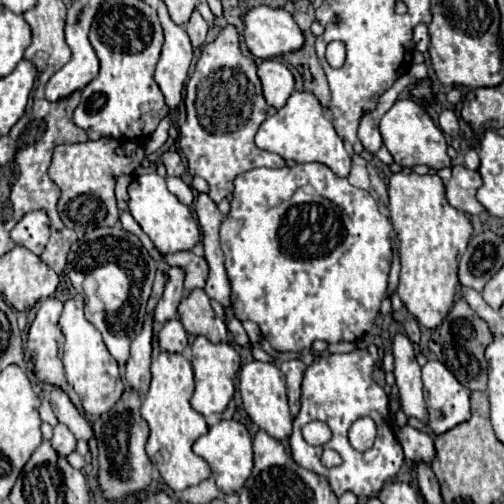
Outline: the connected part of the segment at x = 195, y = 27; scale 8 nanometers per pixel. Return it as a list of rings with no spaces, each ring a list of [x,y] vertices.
[[[198,11],[192,13],[192,19],[186,23],[186,33],[192,41],[194,49],[200,49],[200,45],[206,43],[206,35],[208,35],[208,23],[200,17]]]

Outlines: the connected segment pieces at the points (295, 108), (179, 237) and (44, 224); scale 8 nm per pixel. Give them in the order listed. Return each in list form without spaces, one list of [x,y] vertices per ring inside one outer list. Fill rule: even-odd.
[[[294,91],[288,97],[286,105],[260,125],[256,133],[256,147],[270,153],[278,153],[282,159],[294,159],[296,163],[304,163],[304,161],[324,163],[338,177],[346,177],[350,173],[350,155],[346,153],[342,139],[336,135],[332,121],[324,115],[320,101],[306,91],[302,93]]]
[[[146,173],[138,175],[130,185],[128,185],[128,209],[132,217],[138,221],[142,231],[152,239],[156,249],[164,255],[176,253],[176,251],[188,251],[192,249],[200,239],[200,227],[196,219],[192,217],[190,207],[182,205],[166,187],[164,177],[158,173]]]
[[[44,211],[26,213],[16,227],[10,231],[10,237],[16,245],[30,249],[36,255],[42,255],[48,237],[50,237],[50,219]]]

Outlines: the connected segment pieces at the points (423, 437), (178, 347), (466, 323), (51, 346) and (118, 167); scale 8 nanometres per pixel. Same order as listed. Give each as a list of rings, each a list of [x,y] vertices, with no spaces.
[[[404,425],[398,431],[398,443],[402,445],[406,459],[410,461],[430,463],[434,459],[434,441],[430,433],[422,433],[420,429]]]
[[[170,319],[168,323],[164,323],[164,327],[158,333],[158,343],[160,343],[162,351],[182,353],[182,349],[188,343],[188,335],[186,335],[182,323],[178,319]]]
[[[464,299],[456,301],[448,317],[436,327],[432,339],[430,339],[430,351],[436,355],[438,361],[442,361],[454,377],[470,391],[486,391],[488,389],[488,363],[484,359],[484,349],[490,345],[492,333],[484,319],[480,319]]]
[[[54,297],[44,299],[40,303],[40,309],[36,311],[36,319],[30,325],[26,343],[28,343],[28,349],[36,353],[36,373],[42,379],[62,387],[72,397],[72,403],[82,411],[80,399],[68,385],[64,367],[62,367],[64,333],[58,327],[60,315],[62,315],[62,303]]]
[[[102,137],[98,141],[86,141],[86,143],[76,143],[76,145],[60,145],[54,149],[54,157],[52,157],[52,165],[48,169],[48,175],[50,179],[60,187],[62,195],[60,195],[60,201],[58,201],[58,213],[60,213],[60,219],[66,227],[70,229],[76,229],[76,231],[82,231],[86,227],[112,227],[116,221],[118,221],[118,207],[116,207],[116,197],[114,197],[114,183],[116,183],[116,177],[123,174],[132,174],[135,169],[145,159],[145,147],[146,143],[143,142],[137,153],[131,156],[116,155],[116,147],[120,143],[112,137]]]

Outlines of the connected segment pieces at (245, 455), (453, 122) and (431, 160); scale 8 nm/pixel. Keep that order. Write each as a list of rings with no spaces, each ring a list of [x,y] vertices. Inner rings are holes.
[[[222,419],[220,423],[212,425],[206,435],[196,439],[194,453],[208,461],[216,485],[222,493],[238,491],[252,473],[252,439],[248,435],[248,429],[234,419]]]
[[[446,109],[446,111],[440,113],[440,129],[448,135],[458,135],[460,129],[458,129],[458,119],[456,119],[454,111]]]
[[[398,99],[392,109],[380,121],[380,135],[398,165],[428,165],[430,169],[438,171],[442,167],[450,167],[450,157],[446,153],[446,139],[444,133],[434,125],[430,115],[414,101],[414,99]]]

